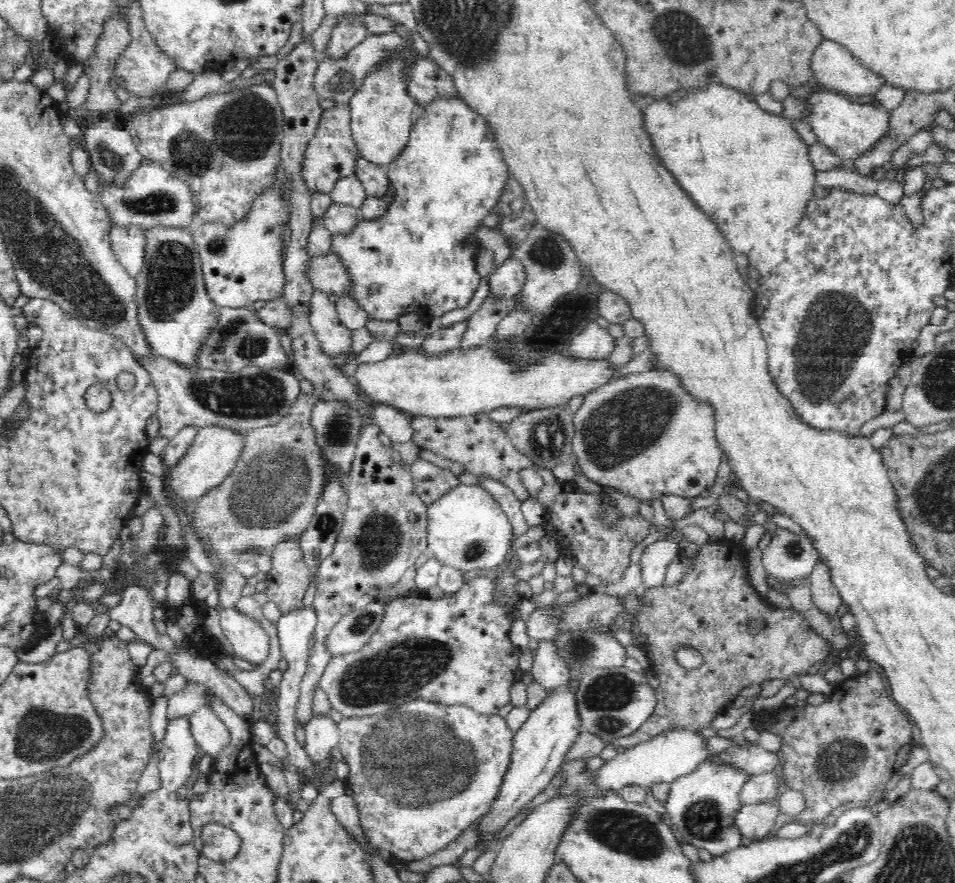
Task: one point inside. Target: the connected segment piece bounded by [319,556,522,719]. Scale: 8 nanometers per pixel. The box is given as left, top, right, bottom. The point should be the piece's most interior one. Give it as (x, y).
(454, 650)

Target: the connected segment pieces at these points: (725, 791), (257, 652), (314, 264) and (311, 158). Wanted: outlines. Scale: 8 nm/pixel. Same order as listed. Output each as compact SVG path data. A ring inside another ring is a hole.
M708 759L692 774L676 778L670 785L664 807L679 838L698 849L708 850L714 857L730 853L731 850L742 846L744 836L736 826L735 817L743 806L740 792L751 775L748 771L732 765L732 762Z
M236 607L220 610L220 626L238 656L252 666L259 666L269 655L269 636L258 621L239 612Z
M338 254L313 257L310 260L308 277L312 279L313 288L326 294L338 295L352 290L352 275Z
M336 103L334 108L323 109L320 113L315 133L304 147L296 172L296 177L299 177L304 186L308 187L308 195L311 198L314 195L331 195L336 182L355 175L359 152L351 137L350 123L351 114L348 104Z

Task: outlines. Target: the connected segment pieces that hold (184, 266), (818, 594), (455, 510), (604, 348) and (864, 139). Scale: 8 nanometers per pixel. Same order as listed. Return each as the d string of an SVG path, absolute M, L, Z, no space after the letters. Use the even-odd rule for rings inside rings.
M190 229L146 231L144 266L135 276L135 303L138 325L152 354L186 370L200 370L200 348L218 325L220 309L208 294Z
M818 557L812 572L807 578L809 587L811 588L812 599L816 603L816 607L828 613L830 617L837 618L836 612L842 604L838 589L832 581L832 569L828 563L824 563L822 557Z
M458 483L427 505L428 550L459 573L498 567L505 562L516 538L498 501L484 487Z
M590 322L580 334L572 337L569 354L580 358L608 359L614 350L616 341L609 330Z
M823 87L804 99L812 103L806 122L812 126L818 142L832 149L840 158L861 157L891 134L891 113L872 105L854 103L840 91Z

